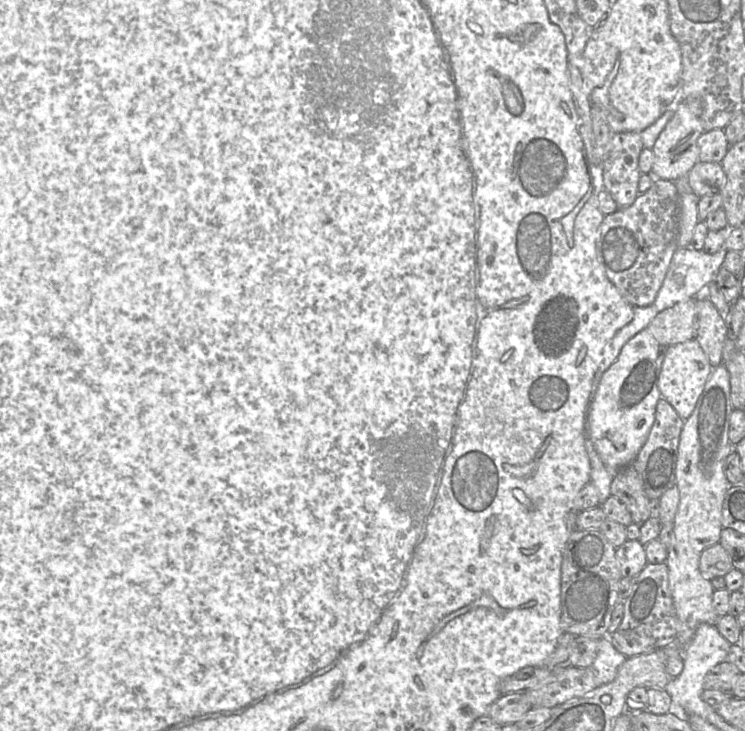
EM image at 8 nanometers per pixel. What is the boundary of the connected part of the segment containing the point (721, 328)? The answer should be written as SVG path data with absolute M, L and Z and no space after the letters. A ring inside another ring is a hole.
M697 298L696 339L706 354L710 364L715 367L723 363L722 351L727 339L724 315L710 300Z

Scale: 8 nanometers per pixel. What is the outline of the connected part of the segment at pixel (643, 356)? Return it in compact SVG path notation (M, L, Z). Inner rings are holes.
M648 328L641 330L622 347L592 396L584 416L584 430L609 471L618 471L631 464L647 440L661 398L658 378L664 353L665 348Z

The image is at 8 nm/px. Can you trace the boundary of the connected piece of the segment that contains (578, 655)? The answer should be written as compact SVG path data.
M562 633L553 653L542 667L558 670L567 667L591 667L598 651L598 640L571 633Z

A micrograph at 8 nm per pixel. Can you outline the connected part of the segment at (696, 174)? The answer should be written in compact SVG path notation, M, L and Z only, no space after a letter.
M697 162L687 173L693 193L699 197L720 193L726 182L726 175L720 163Z

